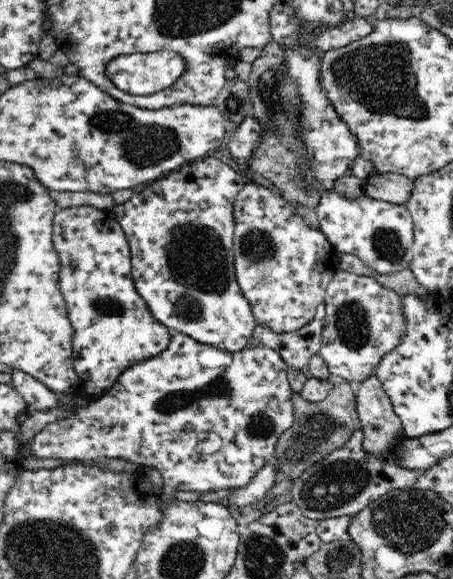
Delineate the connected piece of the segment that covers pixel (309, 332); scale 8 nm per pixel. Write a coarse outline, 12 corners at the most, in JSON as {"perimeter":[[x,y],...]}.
{"perimeter":[[326,308],[310,323],[277,333],[256,323],[249,345],[273,348],[301,370],[322,346]]}

